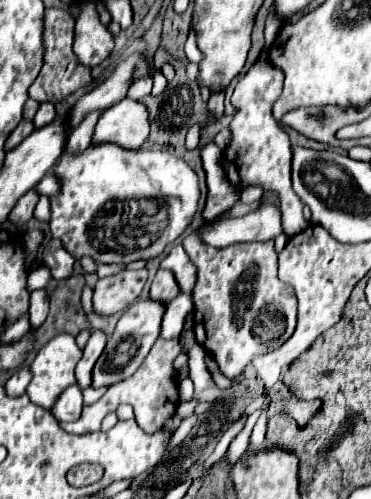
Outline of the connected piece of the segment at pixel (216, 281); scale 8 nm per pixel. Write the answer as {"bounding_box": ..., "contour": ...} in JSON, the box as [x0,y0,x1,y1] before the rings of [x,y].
{"bounding_box":[182,232,298,378],"contour":[[[192,232],[182,242],[186,254],[198,268],[198,282],[194,288],[194,332],[196,340],[216,358],[220,370],[228,378],[236,378],[244,372],[248,362],[260,354],[280,348],[288,336],[296,330],[298,310],[294,292],[276,278],[278,258],[274,240],[268,242],[238,242],[226,248],[214,248],[200,240],[200,232]]]}

